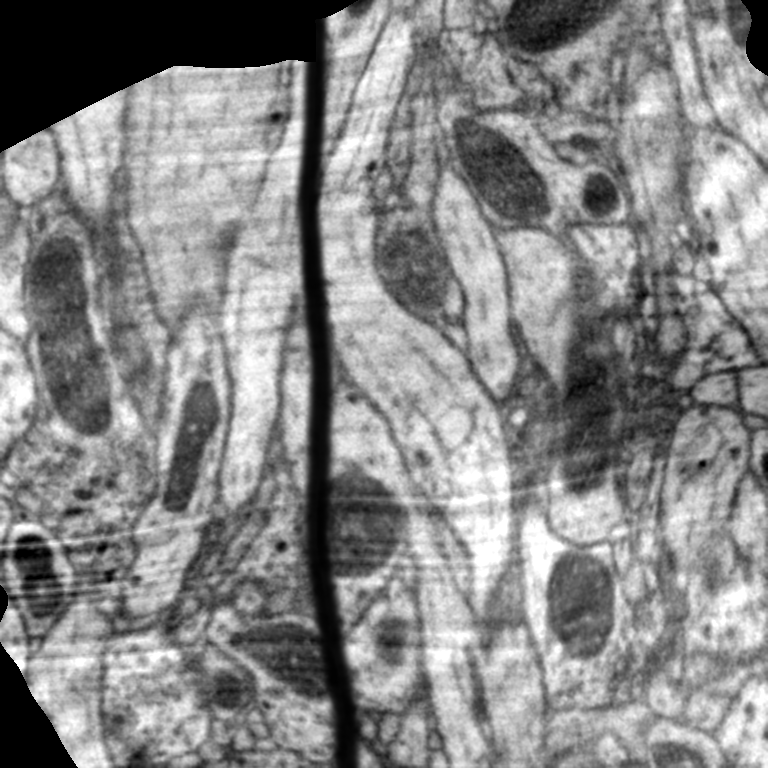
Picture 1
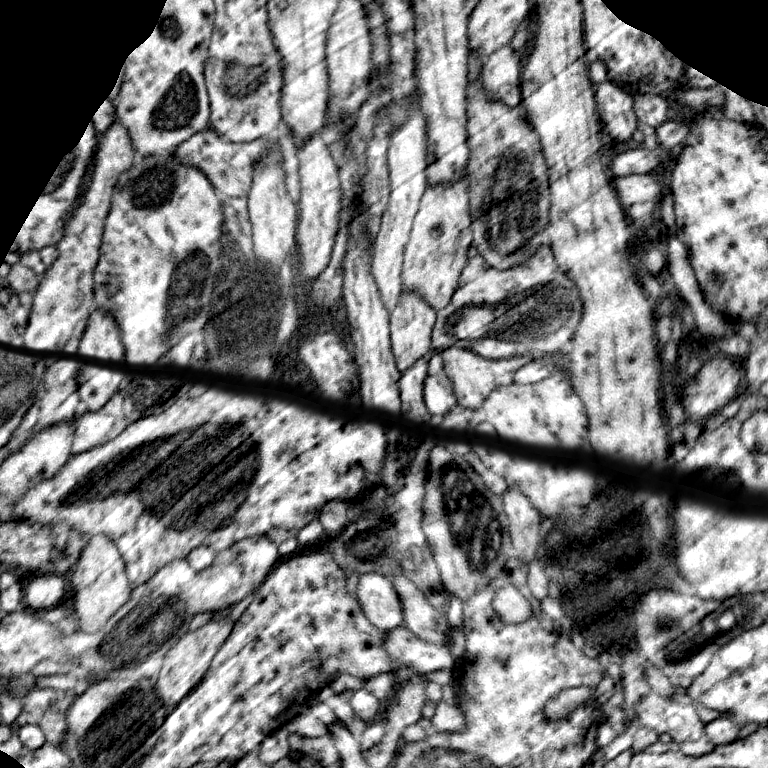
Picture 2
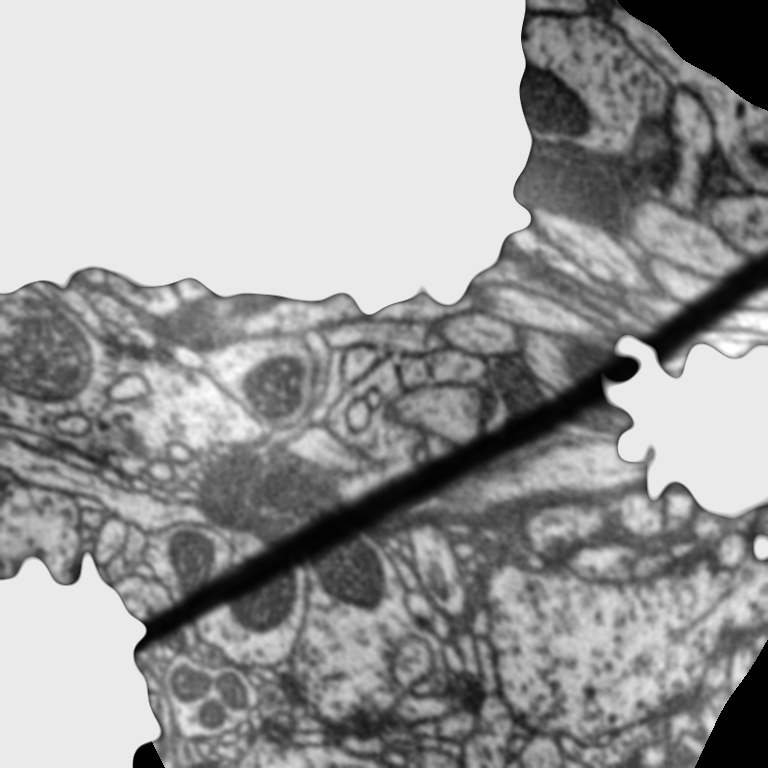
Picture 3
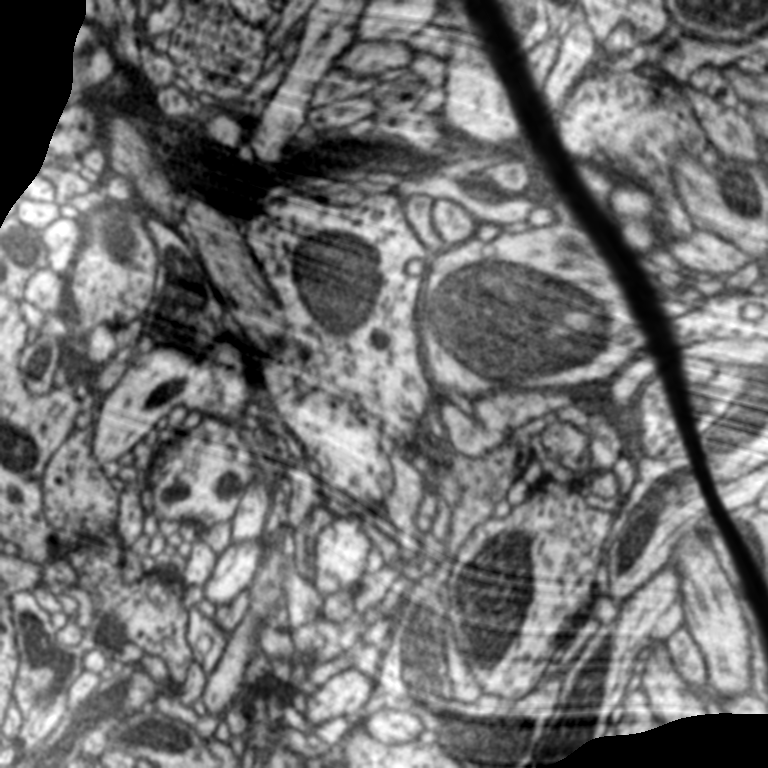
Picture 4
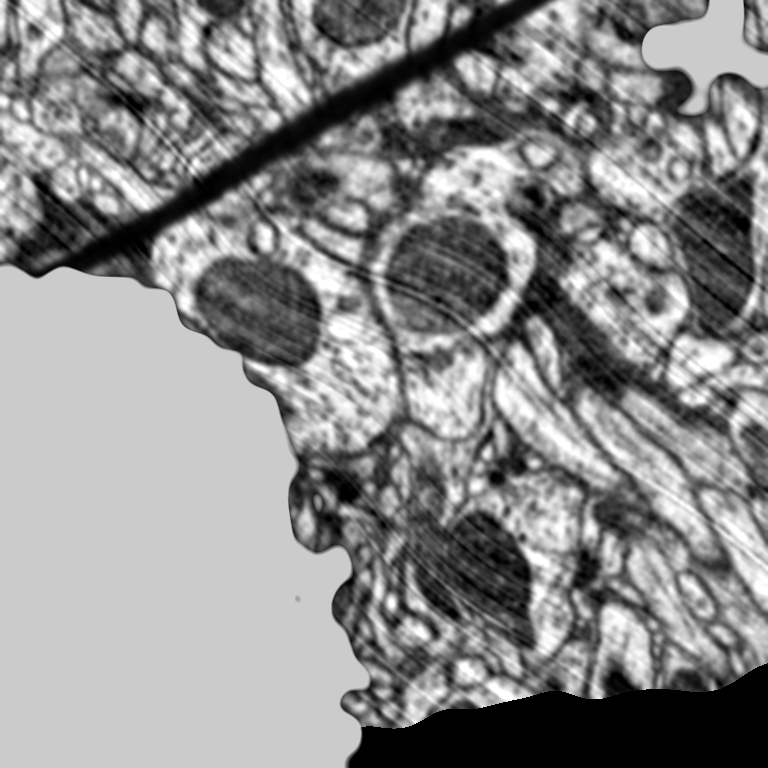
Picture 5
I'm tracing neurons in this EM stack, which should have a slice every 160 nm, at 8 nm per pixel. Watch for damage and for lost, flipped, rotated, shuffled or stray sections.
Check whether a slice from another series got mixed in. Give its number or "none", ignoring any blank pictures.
1

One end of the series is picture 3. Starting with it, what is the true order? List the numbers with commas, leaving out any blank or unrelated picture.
3, 2, 5, 4

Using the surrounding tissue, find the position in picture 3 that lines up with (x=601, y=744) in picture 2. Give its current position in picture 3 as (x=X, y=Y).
(x=96, y=472)

